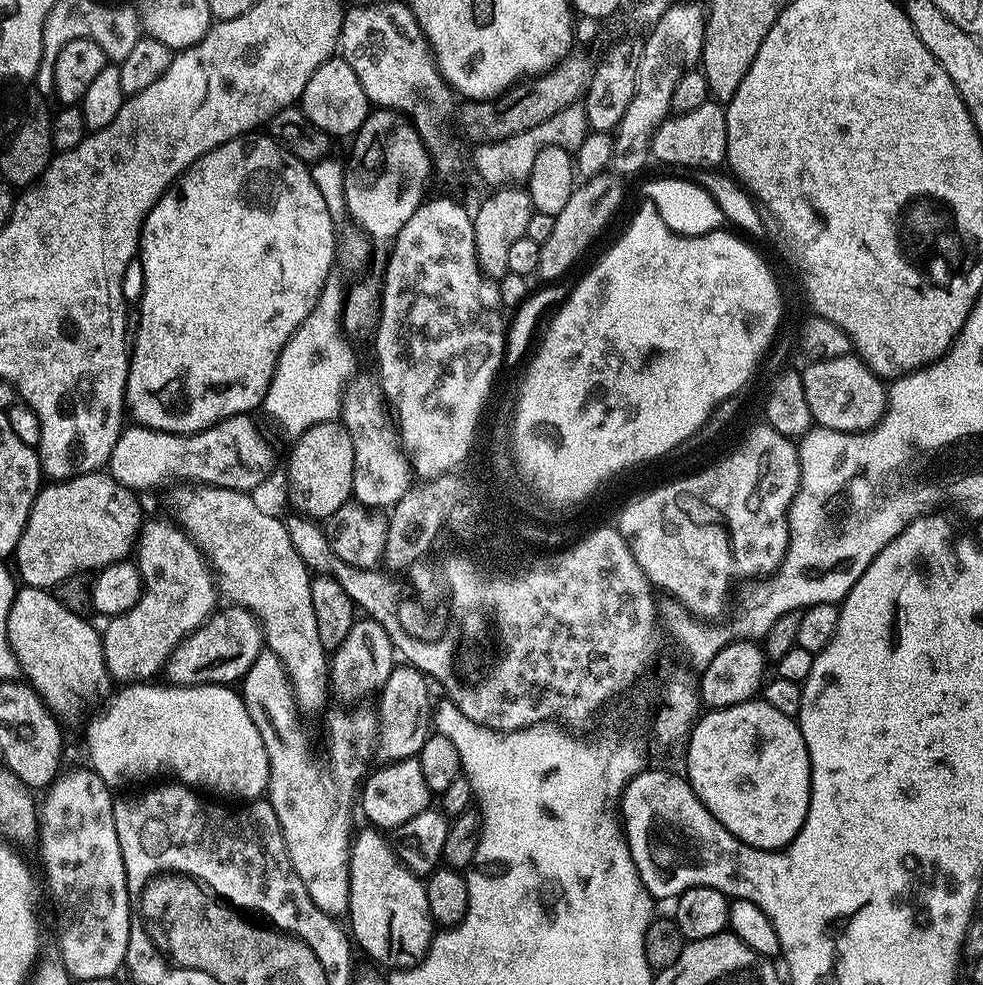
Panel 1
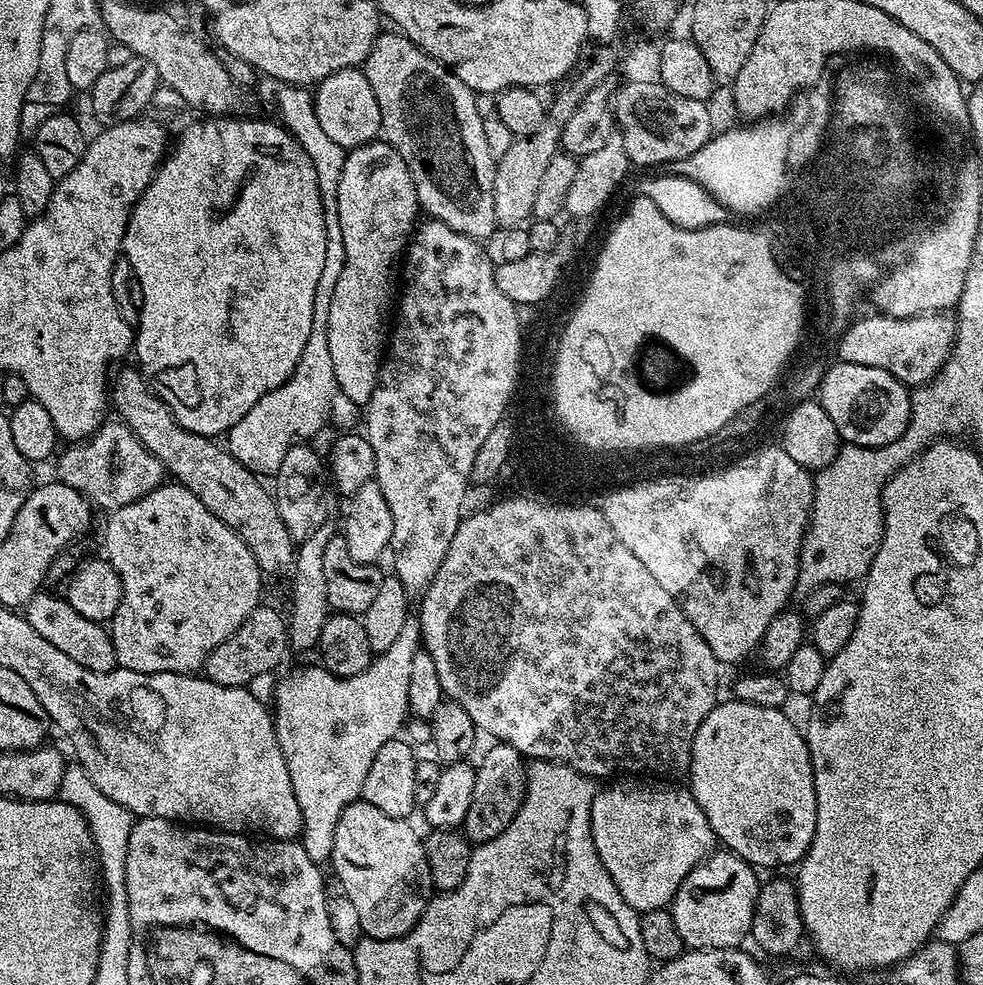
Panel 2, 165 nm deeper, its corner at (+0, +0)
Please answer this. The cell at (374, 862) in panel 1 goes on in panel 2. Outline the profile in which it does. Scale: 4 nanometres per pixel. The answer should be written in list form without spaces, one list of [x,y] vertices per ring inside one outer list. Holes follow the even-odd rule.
[[[361,798],[346,806],[346,810],[342,810],[338,826],[334,829],[330,867],[340,879],[340,888],[344,891],[361,930],[364,931],[361,933],[369,940],[393,940],[407,934],[420,921],[434,895],[432,875],[426,862],[421,833],[416,833],[410,825],[408,820],[390,818],[390,814],[382,814],[378,806],[370,806],[370,802]]]

